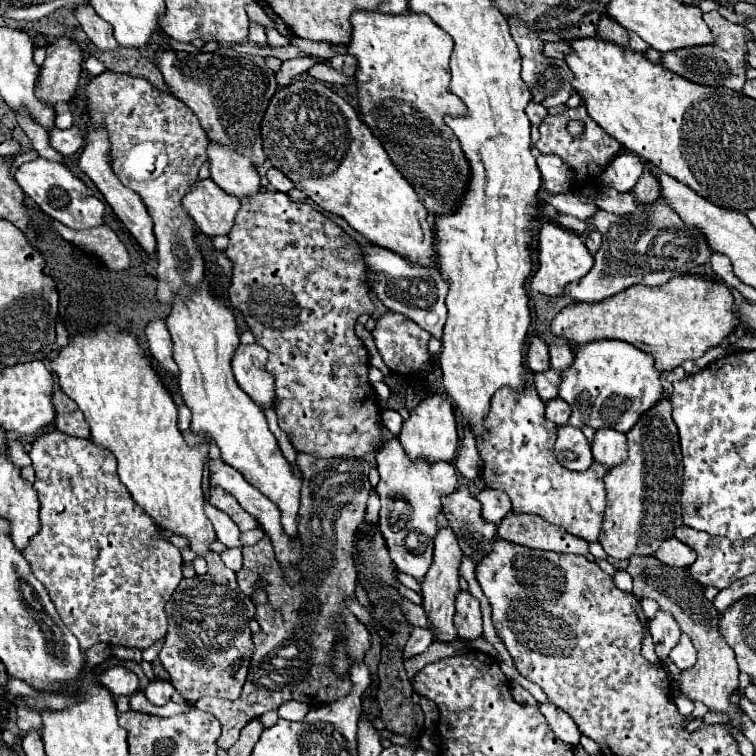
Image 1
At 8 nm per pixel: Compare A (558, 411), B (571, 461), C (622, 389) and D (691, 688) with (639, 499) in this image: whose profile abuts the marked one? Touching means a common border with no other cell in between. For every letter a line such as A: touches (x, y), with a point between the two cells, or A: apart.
A: apart
B: apart
C: touches (645, 411)
D: touches (640, 554)

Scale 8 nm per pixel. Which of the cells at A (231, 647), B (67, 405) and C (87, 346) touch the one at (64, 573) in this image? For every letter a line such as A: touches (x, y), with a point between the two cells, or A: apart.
A: touches (164, 609)
B: touches (69, 434)
C: touches (123, 483)

